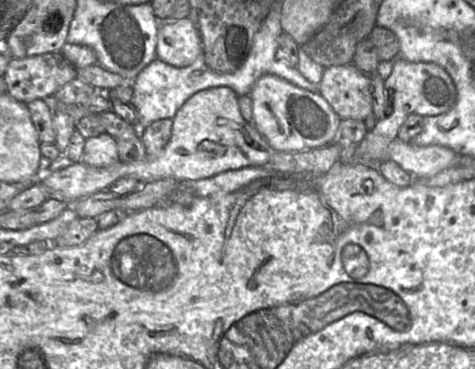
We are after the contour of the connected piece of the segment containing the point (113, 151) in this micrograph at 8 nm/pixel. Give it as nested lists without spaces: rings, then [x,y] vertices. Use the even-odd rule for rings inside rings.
[[[107,133],[86,139],[81,162],[98,168],[119,162],[116,139]]]

